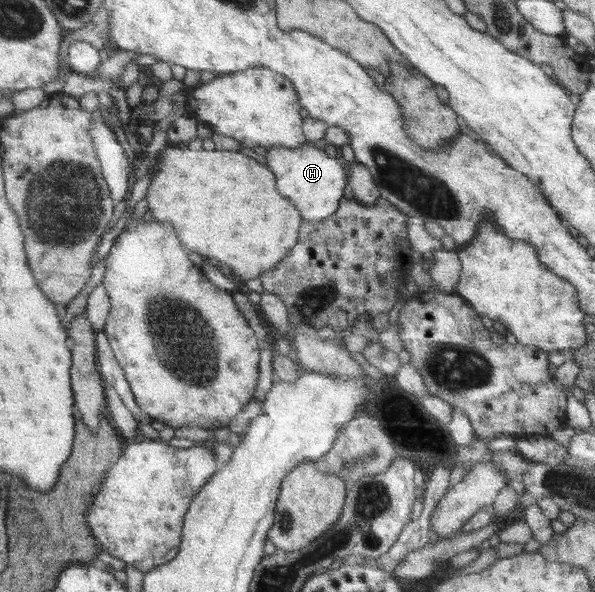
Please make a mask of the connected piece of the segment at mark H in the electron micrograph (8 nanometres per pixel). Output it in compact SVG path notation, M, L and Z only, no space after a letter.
M307 142L297 149L283 146L270 148L265 154L264 162L274 170L278 178L279 192L291 198L297 209L301 211L304 220L312 221L315 225L337 211L345 187L345 172L337 158L329 157L323 149Z

